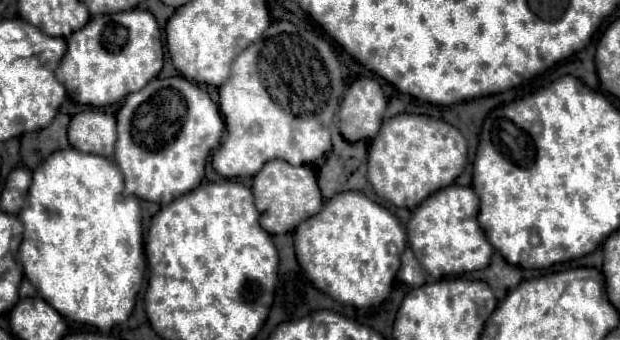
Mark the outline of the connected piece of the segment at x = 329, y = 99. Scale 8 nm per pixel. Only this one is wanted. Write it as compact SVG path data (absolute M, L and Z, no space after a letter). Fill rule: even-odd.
M274 21L248 49L232 63L230 79L220 87L220 113L224 115L226 135L212 155L212 167L222 177L252 177L270 159L284 159L290 165L310 165L332 149L330 127L340 105L342 75L340 63L326 39L314 31L296 27L288 21Z

